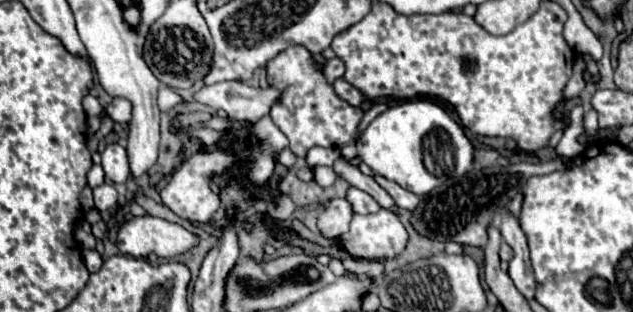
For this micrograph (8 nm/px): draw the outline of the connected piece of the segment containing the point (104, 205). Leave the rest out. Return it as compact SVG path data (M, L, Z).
M103 183L103 185L93 189L93 199L95 199L95 207L99 211L107 211L107 209L117 205L117 191L113 185Z

